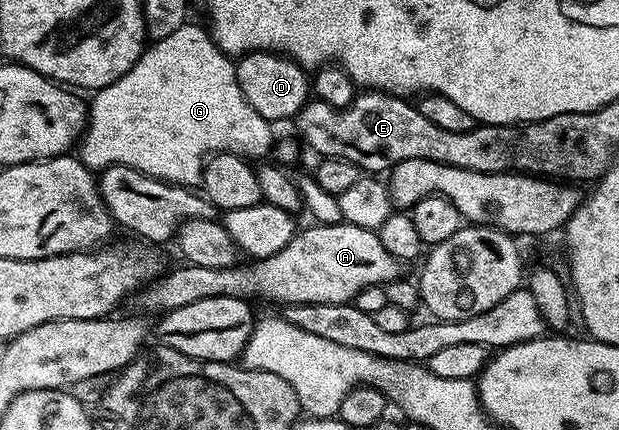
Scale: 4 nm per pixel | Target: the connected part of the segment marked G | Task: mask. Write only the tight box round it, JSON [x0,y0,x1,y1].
[77,21,273,188]

